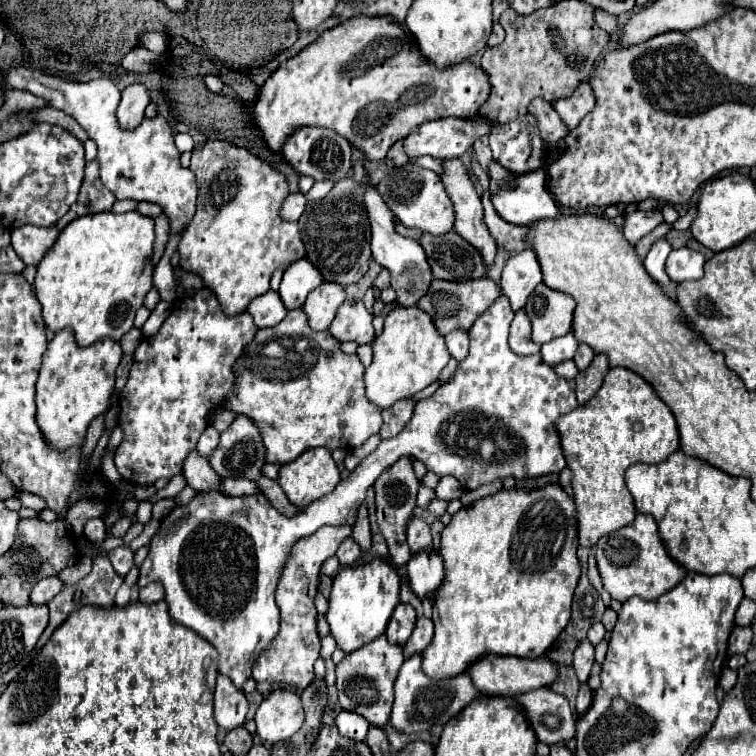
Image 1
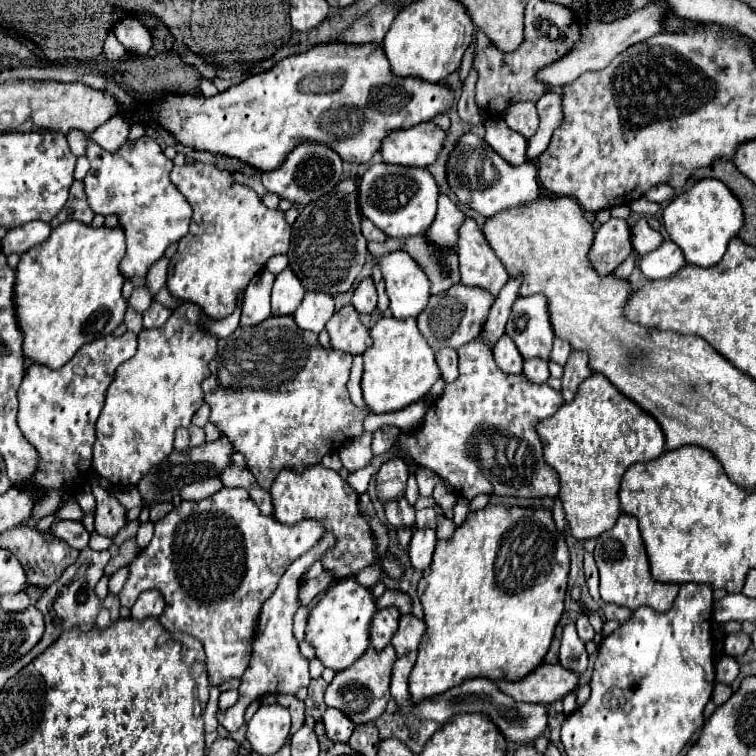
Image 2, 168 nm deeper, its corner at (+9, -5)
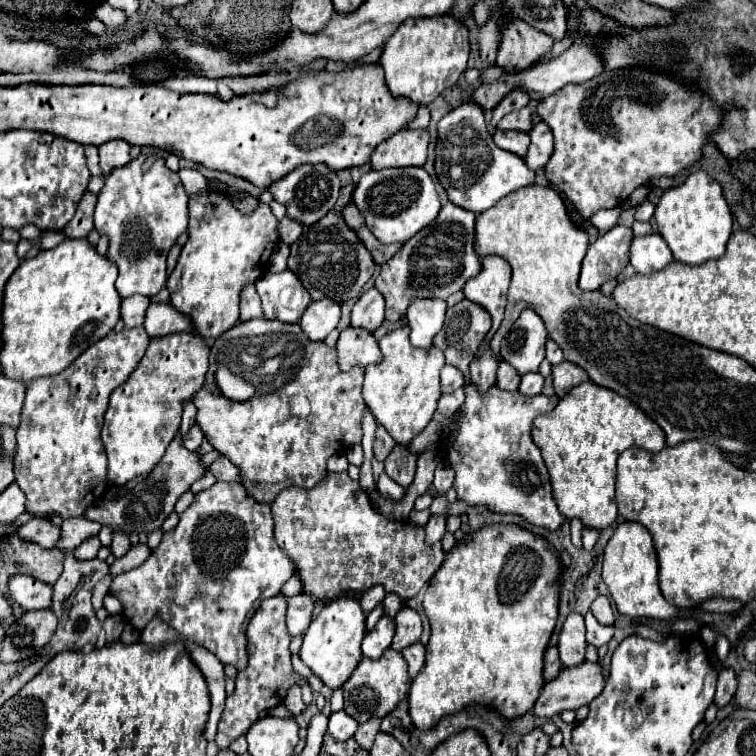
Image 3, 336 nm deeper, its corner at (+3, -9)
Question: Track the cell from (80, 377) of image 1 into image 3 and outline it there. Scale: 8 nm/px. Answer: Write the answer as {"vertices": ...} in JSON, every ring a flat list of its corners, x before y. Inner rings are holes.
{"vertices":[[142,327,122,329,120,333,112,331,102,341,86,349,74,365,58,373,58,377,36,377,26,387,26,399,22,409,22,421,16,431,18,451,14,457,14,475,20,489,26,493,28,513,52,517,82,517,88,505,94,505,102,499,108,489,106,481,106,453,102,449,100,429,104,421,104,413,108,409,110,393,138,367,140,359,146,353,150,343,148,333]]}

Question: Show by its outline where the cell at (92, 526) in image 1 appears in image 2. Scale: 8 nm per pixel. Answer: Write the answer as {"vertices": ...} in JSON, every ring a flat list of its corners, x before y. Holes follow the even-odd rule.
{"vertices":[[54,521,44,533,52,535,52,537,60,537,62,541,66,541,74,549,84,549,90,539,88,531,78,521,58,521,58,523]]}

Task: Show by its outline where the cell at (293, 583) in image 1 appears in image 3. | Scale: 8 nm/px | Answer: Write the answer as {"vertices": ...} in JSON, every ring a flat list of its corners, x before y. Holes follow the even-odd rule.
{"vertices":[[276,595,272,599,262,601,262,605,258,607,248,625,248,667,244,671,238,671,236,689,226,699,226,707,216,735,216,743,220,749,226,749,234,739,244,735,258,719,260,711,278,707,284,701,290,687,300,685,304,703,307,706,312,703,312,689,308,685,308,679,300,677,292,667,292,653,290,653,292,639,286,629,286,601,288,601,286,595]]}

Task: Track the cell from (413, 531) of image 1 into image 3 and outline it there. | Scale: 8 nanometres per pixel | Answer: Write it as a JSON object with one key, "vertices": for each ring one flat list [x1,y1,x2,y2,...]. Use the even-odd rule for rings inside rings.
{"vertices":[[386,473,380,475,376,487,378,487,380,495,386,497,386,499,390,499,390,501,400,501,400,499,404,499,404,495,406,495,406,489,400,487,398,483,394,483]]}

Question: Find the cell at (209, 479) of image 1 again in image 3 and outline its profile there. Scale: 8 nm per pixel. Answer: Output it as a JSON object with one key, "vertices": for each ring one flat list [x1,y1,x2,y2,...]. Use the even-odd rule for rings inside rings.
{"vertices":[[186,403,184,413,182,413,182,423,180,423,180,435,184,437,194,425,196,425,196,407,194,403]]}

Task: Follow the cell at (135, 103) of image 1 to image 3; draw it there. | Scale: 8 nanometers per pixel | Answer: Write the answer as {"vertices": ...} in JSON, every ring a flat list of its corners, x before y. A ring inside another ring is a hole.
{"vertices":[[114,139,114,141,108,141,104,143,102,147,98,147,98,153,100,153,100,167,102,167,102,173,110,173,114,167,122,167,130,161,130,145,122,139]]}

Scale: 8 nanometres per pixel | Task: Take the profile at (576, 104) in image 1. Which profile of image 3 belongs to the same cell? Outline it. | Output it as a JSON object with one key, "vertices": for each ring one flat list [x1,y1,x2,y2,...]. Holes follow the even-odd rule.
{"vertices":[[540,121,534,125,534,129,530,131,530,147,528,147,528,153,526,153,526,165,530,169,542,169,546,165,546,161,552,157,552,145,554,145,554,139,552,139,552,133,550,133,550,127]]}

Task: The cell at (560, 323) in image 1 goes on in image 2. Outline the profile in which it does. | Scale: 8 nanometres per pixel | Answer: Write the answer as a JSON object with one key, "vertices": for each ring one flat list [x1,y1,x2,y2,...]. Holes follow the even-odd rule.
{"vertices":[[542,295,520,297,506,323,506,335,514,341,524,359,548,359,552,349,552,325]]}

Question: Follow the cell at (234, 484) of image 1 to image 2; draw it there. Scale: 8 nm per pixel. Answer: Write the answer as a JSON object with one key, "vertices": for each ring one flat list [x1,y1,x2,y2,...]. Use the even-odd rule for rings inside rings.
{"vertices":[[210,477,210,479,204,479,204,481,196,481,194,485,186,485,182,489,182,499,206,499,206,497,212,497,218,489,222,489,220,485,220,479,218,477]]}

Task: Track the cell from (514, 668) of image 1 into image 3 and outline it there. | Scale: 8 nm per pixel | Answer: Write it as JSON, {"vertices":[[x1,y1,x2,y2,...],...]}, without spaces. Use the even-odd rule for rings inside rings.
{"vertices":[[582,663,580,667,562,669,556,679,548,681,534,703,534,717,552,717,566,709,588,705,604,689,604,677,598,663]]}

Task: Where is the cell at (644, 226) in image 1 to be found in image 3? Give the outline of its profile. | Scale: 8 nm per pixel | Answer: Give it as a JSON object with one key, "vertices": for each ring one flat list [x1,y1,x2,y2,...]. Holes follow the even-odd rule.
{"vertices":[[616,225,602,237,598,237,590,247,582,261,580,271,580,287,584,291,596,291,602,283,616,279,630,257,630,241,634,233,630,227]]}

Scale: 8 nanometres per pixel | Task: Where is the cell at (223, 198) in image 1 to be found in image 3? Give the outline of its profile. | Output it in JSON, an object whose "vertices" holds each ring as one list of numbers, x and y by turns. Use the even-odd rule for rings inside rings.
{"vertices":[[210,189,188,197,190,237,166,287,172,297,170,303,192,319,196,333,204,339,216,339,238,323,242,289,266,273,268,257,280,243,278,219,266,203,258,203,254,211,244,213,234,205,232,197]]}

